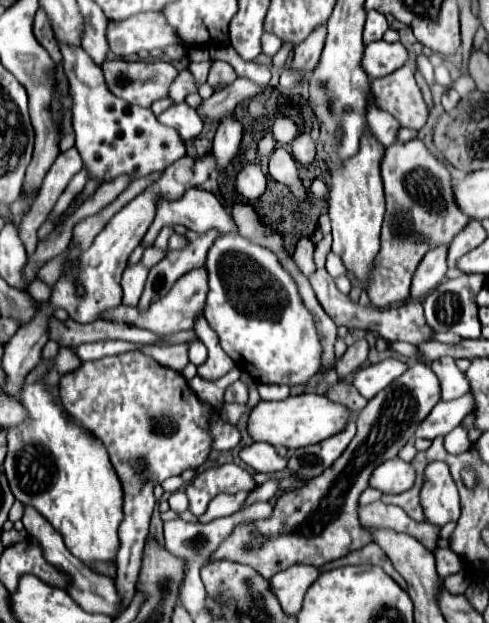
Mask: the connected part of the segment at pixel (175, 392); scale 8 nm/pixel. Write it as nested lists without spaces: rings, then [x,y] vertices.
[[[130,351],[114,357],[104,357],[98,361],[84,361],[76,371],[66,373],[60,379],[60,399],[66,407],[66,411],[78,419],[86,429],[90,429],[108,449],[112,467],[116,469],[122,487],[124,487],[124,521],[120,525],[120,551],[116,557],[118,573],[114,577],[114,583],[118,585],[118,593],[122,601],[130,605],[134,593],[136,593],[136,579],[140,571],[142,561],[142,547],[146,541],[152,509],[154,509],[154,483],[162,483],[164,479],[172,475],[180,475],[186,469],[198,469],[208,453],[212,439],[208,435],[208,411],[212,409],[208,403],[200,401],[196,393],[188,387],[186,379],[156,363],[152,357],[144,355],[142,351]]]

